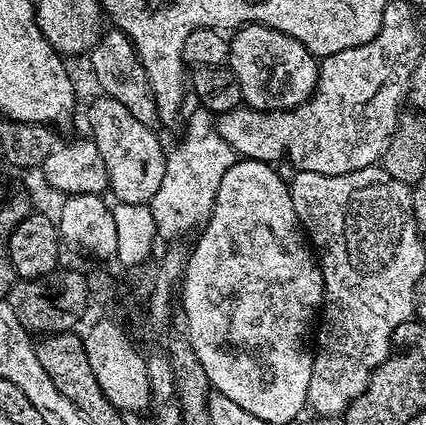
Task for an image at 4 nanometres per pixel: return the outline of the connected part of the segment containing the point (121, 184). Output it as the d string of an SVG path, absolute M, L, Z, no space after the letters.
M105 94L90 104L86 116L90 119L89 135L94 141L96 150L100 150L100 158L104 158L104 166L110 179L109 191L114 192L117 203L136 203L149 205L151 198L164 180L167 153L162 150L157 131L144 126L116 98Z

